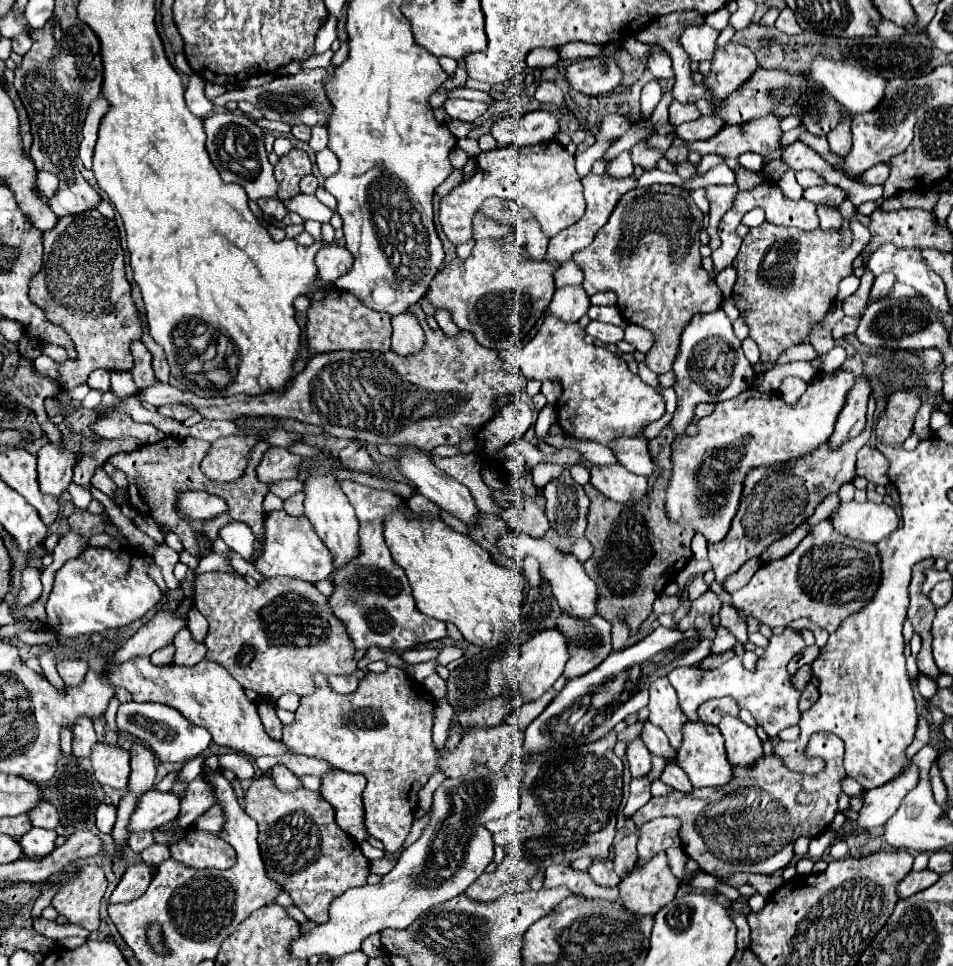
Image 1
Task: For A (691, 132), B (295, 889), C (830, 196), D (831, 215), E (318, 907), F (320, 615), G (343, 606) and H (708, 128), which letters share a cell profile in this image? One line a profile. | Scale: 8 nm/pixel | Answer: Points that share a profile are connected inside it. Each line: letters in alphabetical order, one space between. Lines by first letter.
A H
B E
C
D
F
G

